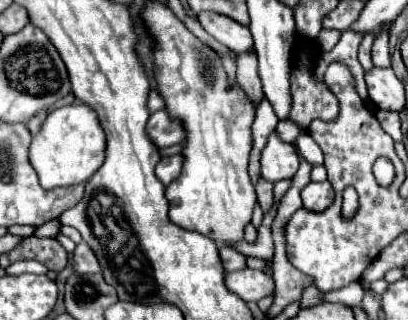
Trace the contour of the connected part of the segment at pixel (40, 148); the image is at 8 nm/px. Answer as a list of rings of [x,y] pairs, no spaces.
[[[72,103],[68,107],[54,109],[46,117],[40,133],[32,139],[30,161],[40,177],[40,185],[44,185],[46,189],[54,189],[90,179],[104,163],[104,151],[106,133],[100,125],[96,111],[84,103]]]

